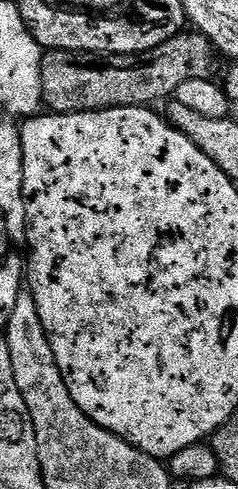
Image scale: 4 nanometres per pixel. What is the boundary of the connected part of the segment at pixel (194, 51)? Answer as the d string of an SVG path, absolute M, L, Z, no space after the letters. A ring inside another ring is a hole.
M185 29L180 34L167 39L149 51L141 51L139 55L109 55L100 53L85 53L83 51L44 51L42 61L42 93L44 107L57 115L73 115L83 111L108 111L112 107L148 107L163 104L171 100L176 90L186 81L213 78L217 73L217 48L212 42L195 29Z

